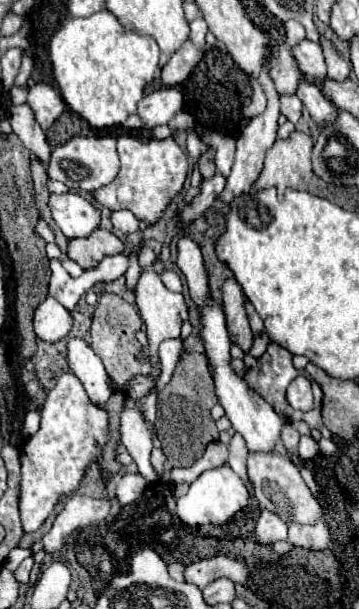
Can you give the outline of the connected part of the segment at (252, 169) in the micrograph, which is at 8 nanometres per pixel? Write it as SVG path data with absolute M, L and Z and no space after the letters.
M265 64L265 68L261 70L261 74L257 76L265 94L267 94L267 110L261 114L261 116L255 116L249 120L249 124L241 130L241 136L237 138L237 154L235 154L235 164L233 164L233 172L231 176L227 178L227 186L225 190L217 196L221 202L225 204L231 204L235 198L239 198L241 194L249 194L251 186L255 184L255 180L259 178L261 174L261 168L263 168L263 160L265 160L265 154L267 150L273 146L275 142L275 136L277 136L277 118L279 118L279 94L275 92L275 86L269 78L269 64Z

